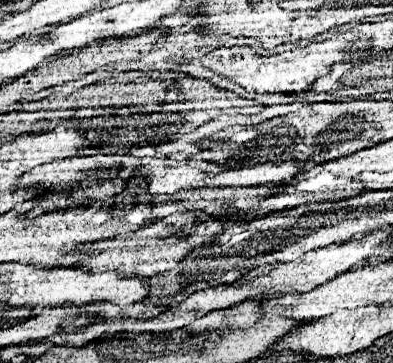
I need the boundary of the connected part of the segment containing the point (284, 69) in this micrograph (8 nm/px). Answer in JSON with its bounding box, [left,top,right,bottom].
[203,36,343,92]

